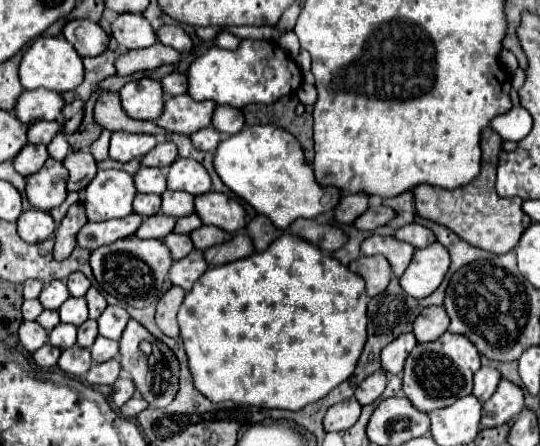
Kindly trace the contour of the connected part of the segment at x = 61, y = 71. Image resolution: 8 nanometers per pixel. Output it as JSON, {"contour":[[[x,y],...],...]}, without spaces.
{"contour":[[[62,37],[36,39],[20,61],[20,83],[24,89],[52,89],[52,87],[78,87],[84,79],[84,65],[76,49]]]}

